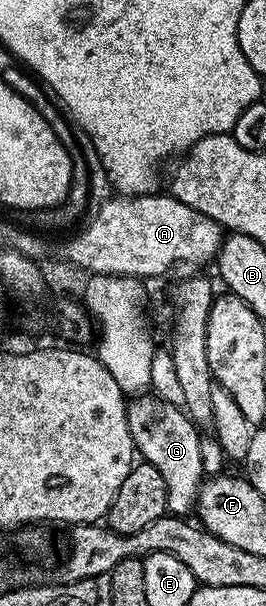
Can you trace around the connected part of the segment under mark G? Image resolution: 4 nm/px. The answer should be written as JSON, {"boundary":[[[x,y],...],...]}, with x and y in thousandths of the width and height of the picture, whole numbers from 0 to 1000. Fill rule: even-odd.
{"boundary":[[[575,649],[500,653],[474,667],[474,686],[508,746],[545,762],[602,774],[602,787],[617,787],[632,814],[628,845],[647,850],[711,851],[733,842],[744,810],[767,795],[752,761],[752,728],[763,719],[748,705],[703,688],[688,673],[647,668]]]}

